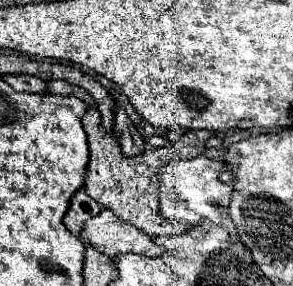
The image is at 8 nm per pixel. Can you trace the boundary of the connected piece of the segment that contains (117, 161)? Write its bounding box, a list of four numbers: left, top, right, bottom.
[47,80,189,236]

